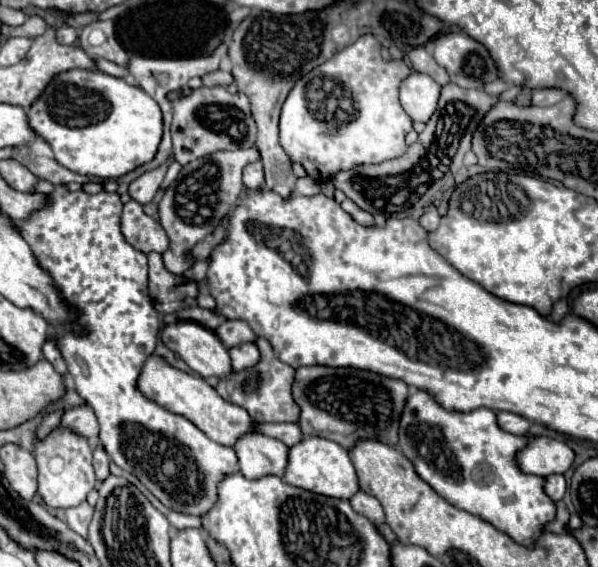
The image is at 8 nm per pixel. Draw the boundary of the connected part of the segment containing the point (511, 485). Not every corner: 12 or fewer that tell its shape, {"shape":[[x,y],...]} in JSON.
{"shape":[[407,398],[399,446],[457,508],[535,544],[557,506],[517,468],[533,434]]}

